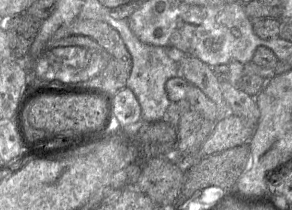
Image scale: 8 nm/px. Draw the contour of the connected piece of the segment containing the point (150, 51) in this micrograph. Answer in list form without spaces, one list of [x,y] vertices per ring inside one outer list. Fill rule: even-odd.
[[[105,18],[105,22],[114,28],[124,41],[131,57],[132,71],[128,78],[126,87],[131,89],[139,101],[142,119],[146,122],[161,121],[171,104],[166,92],[166,82],[179,76],[179,65],[167,54],[167,47],[145,44],[132,32],[128,19]]]

